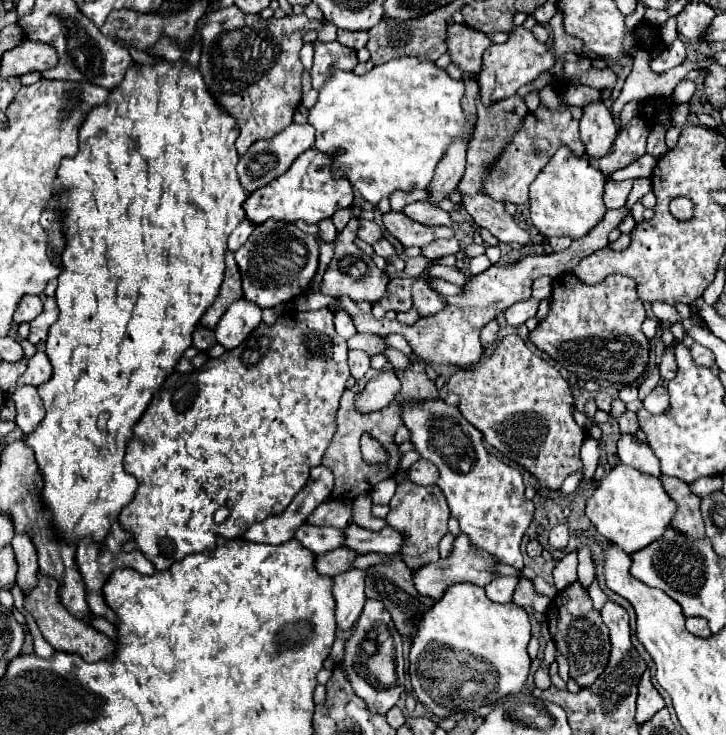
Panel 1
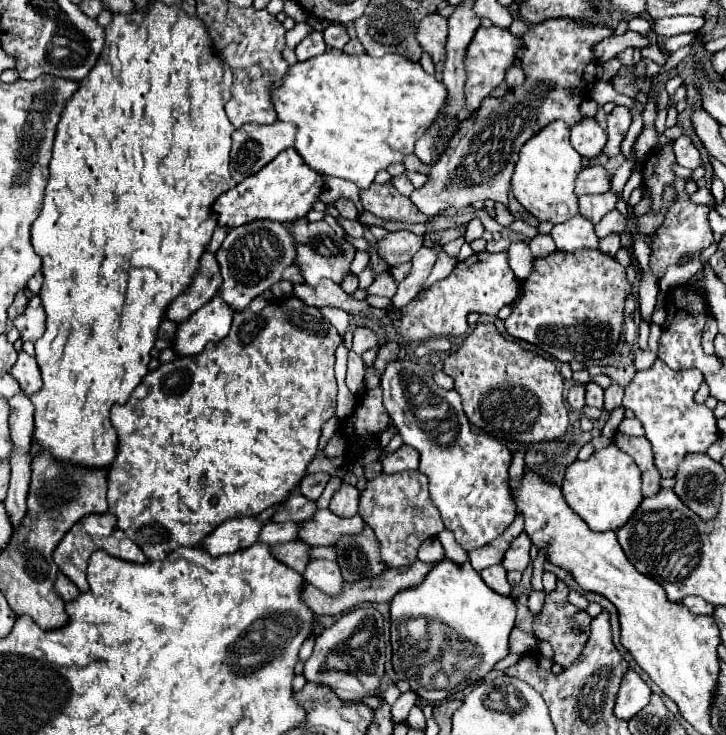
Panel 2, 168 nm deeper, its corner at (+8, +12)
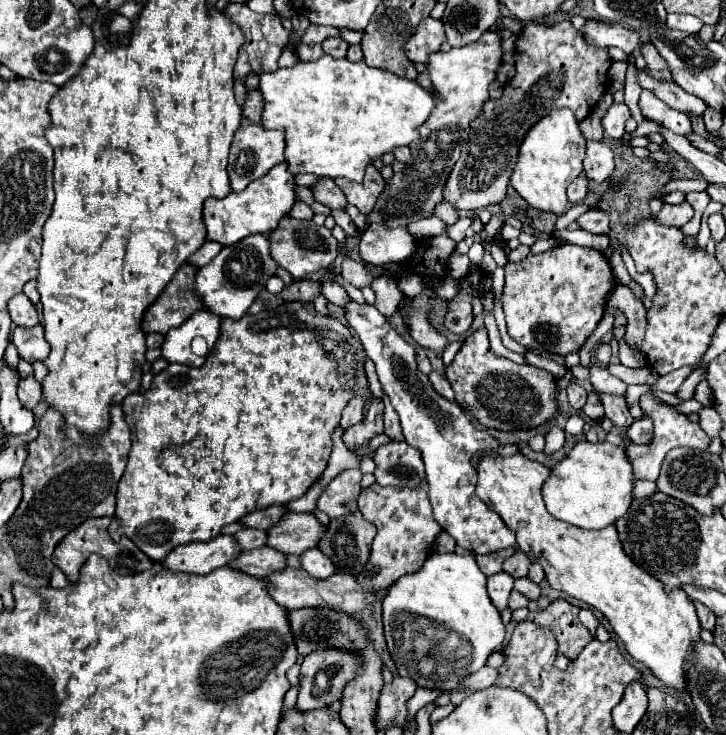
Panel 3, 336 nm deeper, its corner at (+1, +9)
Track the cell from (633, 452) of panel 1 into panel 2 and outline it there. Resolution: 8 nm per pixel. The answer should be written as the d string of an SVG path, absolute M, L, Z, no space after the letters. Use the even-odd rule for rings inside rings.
M625 418L619 426L621 432L629 434L629 436L643 436L645 430L643 430L643 424L637 420L637 418Z

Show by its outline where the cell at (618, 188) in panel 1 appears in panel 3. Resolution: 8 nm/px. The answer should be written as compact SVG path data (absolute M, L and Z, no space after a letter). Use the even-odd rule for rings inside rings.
M578 177L568 185L568 199L572 203L584 201L586 195L588 195L588 179L586 177Z

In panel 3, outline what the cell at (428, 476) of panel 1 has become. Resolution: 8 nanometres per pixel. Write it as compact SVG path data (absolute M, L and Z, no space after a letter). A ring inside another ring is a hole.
M392 441L376 449L376 483L414 487L424 479L424 463L420 451L410 447L406 441Z

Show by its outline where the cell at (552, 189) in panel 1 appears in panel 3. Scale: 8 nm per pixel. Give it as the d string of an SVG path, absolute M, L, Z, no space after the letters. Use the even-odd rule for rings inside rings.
M556 109L528 131L526 139L520 145L520 155L510 185L530 207L564 215L570 207L570 201L566 199L566 187L582 173L584 149L586 139L578 129L578 121L574 119L572 111Z

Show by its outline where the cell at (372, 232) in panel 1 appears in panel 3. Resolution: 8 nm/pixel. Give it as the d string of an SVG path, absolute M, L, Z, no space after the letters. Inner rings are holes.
M322 179L318 185L314 185L314 197L316 201L320 201L322 205L330 207L330 209L346 209L346 195L342 195L342 191L338 189L338 185L332 179Z

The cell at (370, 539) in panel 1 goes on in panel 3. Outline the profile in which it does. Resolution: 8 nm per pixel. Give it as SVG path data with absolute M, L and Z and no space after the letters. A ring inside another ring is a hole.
M288 513L276 527L268 531L268 545L284 553L304 553L318 547L326 525L322 525L312 513Z

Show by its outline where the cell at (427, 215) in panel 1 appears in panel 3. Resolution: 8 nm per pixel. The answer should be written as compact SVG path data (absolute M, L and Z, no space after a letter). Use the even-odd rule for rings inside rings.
M560 21L552 27L542 23L526 23L516 39L516 77L504 87L500 99L490 99L482 115L472 123L466 143L462 143L462 157L454 165L446 187L444 201L456 211L478 211L506 199L506 189L518 147L526 131L554 109L572 109L578 121L586 119L600 95L606 91L608 69L612 65L606 47L586 45L584 35L572 23Z

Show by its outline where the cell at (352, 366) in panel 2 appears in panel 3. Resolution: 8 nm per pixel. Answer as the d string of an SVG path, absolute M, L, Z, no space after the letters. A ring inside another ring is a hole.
M370 389L358 391L358 395L352 397L350 403L346 405L346 409L344 409L344 413L342 413L342 421L340 421L340 425L342 425L344 431L346 431L348 427L352 427L352 425L356 425L356 423L362 421L362 417L364 417L364 403L366 403L366 399L368 399L368 393L370 393Z

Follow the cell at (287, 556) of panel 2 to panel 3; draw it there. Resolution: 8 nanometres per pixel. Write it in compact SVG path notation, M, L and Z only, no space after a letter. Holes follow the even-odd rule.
M260 547L254 551L244 551L240 553L230 567L238 567L240 571L248 573L248 575L256 575L256 577L268 577L276 571L284 571L286 569L286 557L280 551L274 551L272 547Z

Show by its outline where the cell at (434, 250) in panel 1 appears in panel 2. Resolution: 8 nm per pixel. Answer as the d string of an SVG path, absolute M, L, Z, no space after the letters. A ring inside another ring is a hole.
M397 230L389 232L383 240L375 244L375 250L379 258L383 258L389 266L399 266L405 262L411 262L413 254L419 250L423 244L423 236L417 236L407 230Z

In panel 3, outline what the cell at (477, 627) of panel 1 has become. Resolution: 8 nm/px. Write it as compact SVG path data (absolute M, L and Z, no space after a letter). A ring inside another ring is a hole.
M432 553L424 567L412 575L398 579L386 593L384 601L384 635L388 651L396 663L398 675L414 679L422 689L438 689L442 693L454 693L466 675L476 673L488 661L488 657L504 647L506 627L500 611L490 603L486 591L486 575L478 569L474 557L456 553Z

